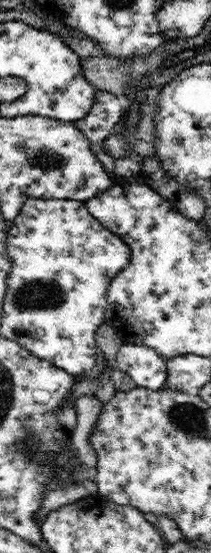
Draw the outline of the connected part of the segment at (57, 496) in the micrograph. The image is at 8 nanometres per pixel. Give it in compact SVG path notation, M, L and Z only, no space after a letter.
M96 481L76 483L76 485L69 489L48 491L48 493L46 493L46 497L44 497L42 509L40 509L40 511L38 511L38 515L36 515L36 522L44 522L50 511L59 509L64 505L75 503L80 499L84 499L84 497L97 495L97 491L98 486L96 486Z

